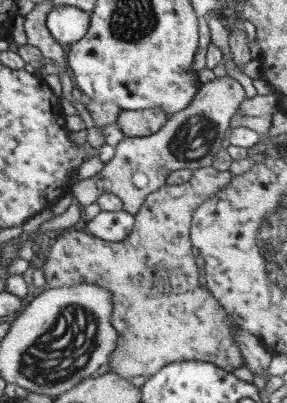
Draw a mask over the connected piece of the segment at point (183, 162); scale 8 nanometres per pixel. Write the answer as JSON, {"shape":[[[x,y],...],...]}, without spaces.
{"shape":[[[215,77],[208,82],[199,82],[195,97],[185,109],[167,116],[161,129],[145,137],[125,137],[114,147],[113,158],[103,164],[100,172],[89,179],[83,179],[70,187],[73,199],[83,207],[102,194],[110,192],[118,196],[122,209],[134,215],[150,192],[163,187],[170,172],[210,166],[221,141],[228,130],[229,121],[244,100],[242,87],[231,77]]]}

